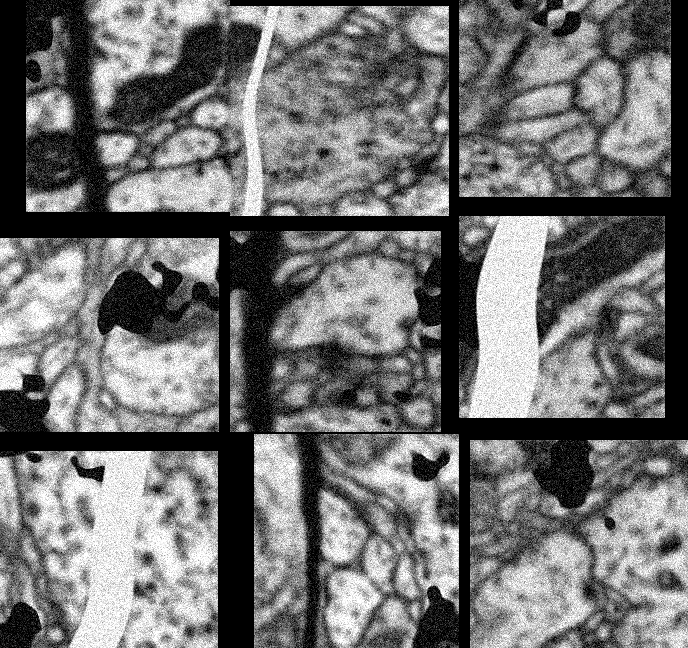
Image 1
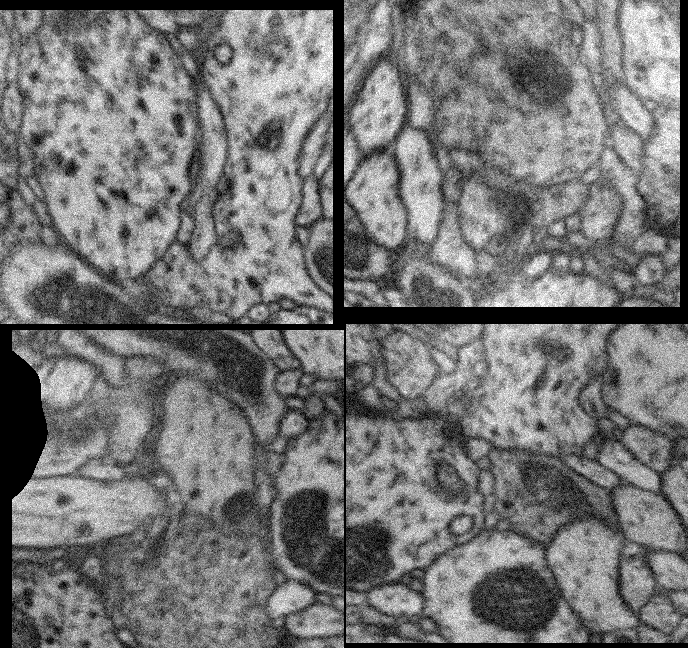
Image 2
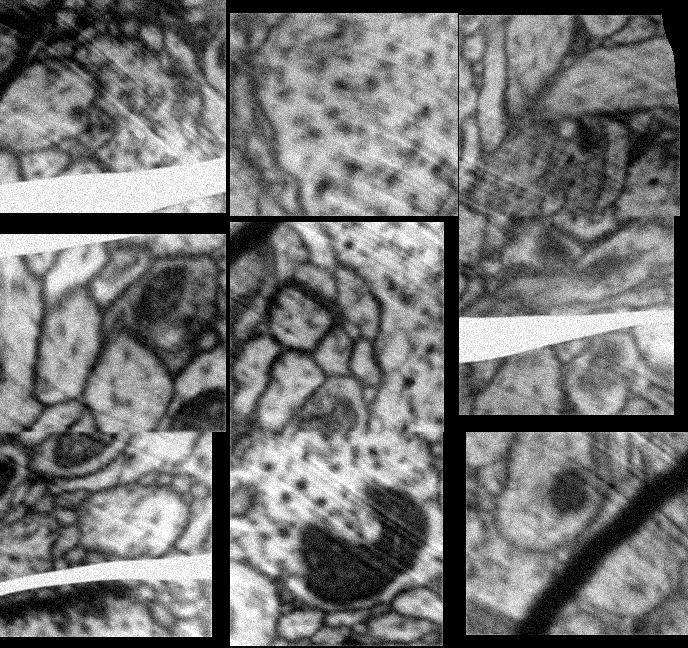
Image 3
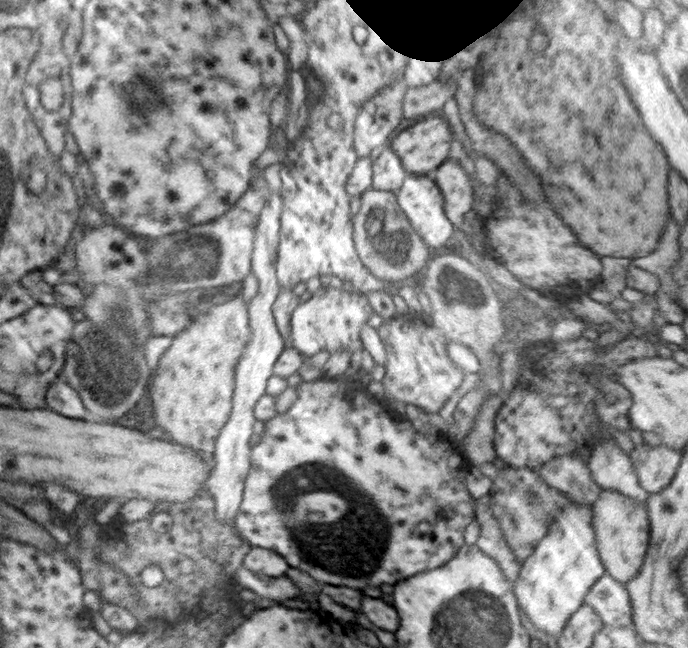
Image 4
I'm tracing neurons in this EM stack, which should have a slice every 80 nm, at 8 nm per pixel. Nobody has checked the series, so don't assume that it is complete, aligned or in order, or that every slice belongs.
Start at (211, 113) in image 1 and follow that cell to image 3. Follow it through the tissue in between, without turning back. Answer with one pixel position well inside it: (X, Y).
(424, 603)

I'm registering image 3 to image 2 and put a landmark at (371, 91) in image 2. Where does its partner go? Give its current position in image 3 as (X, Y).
(304, 304)

